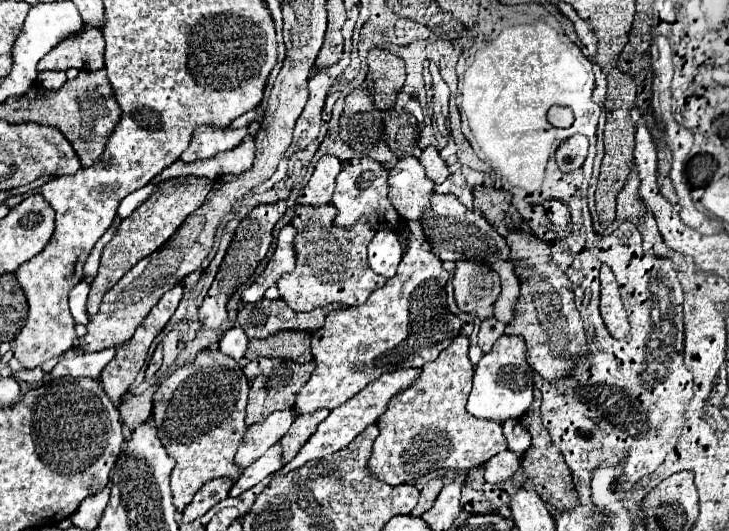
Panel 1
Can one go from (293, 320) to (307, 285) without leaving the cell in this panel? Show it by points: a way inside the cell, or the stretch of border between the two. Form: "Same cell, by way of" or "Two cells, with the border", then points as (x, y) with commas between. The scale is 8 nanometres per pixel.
Two cells, with the border (280, 298), (293, 311), (298, 312), (309, 312), (330, 304), (348, 306)

